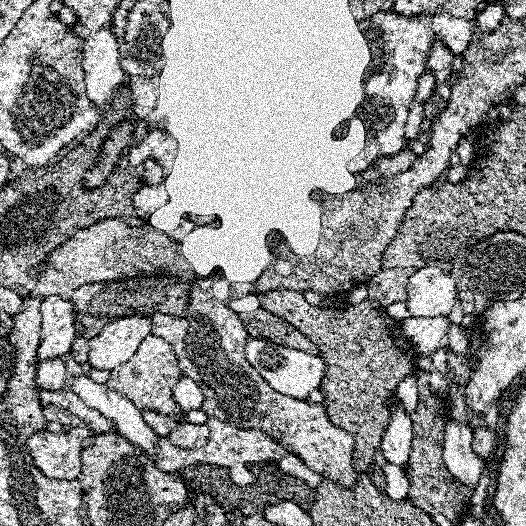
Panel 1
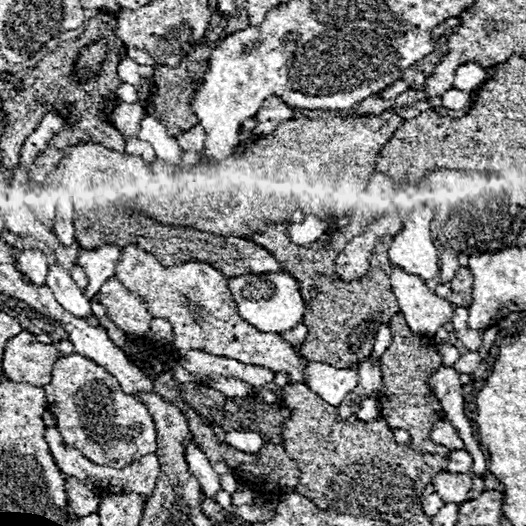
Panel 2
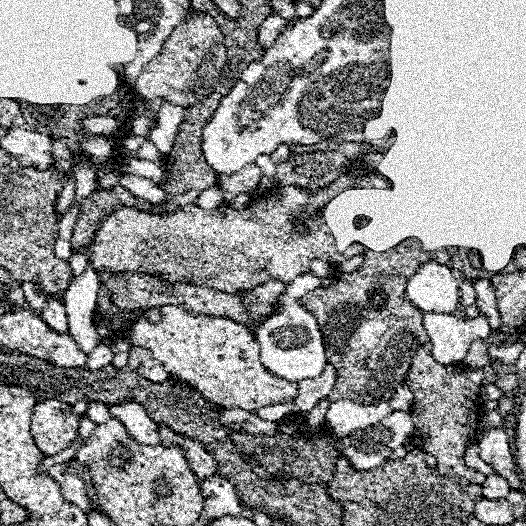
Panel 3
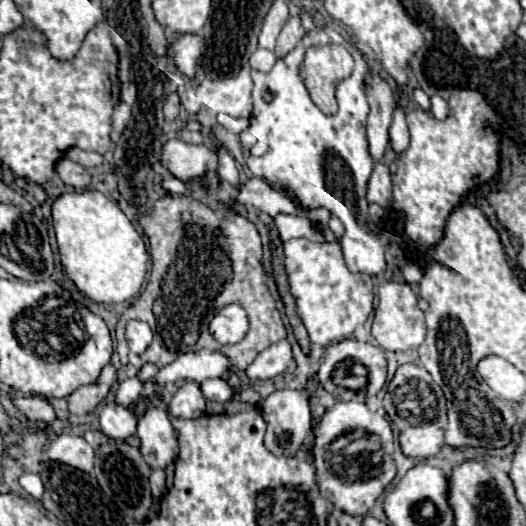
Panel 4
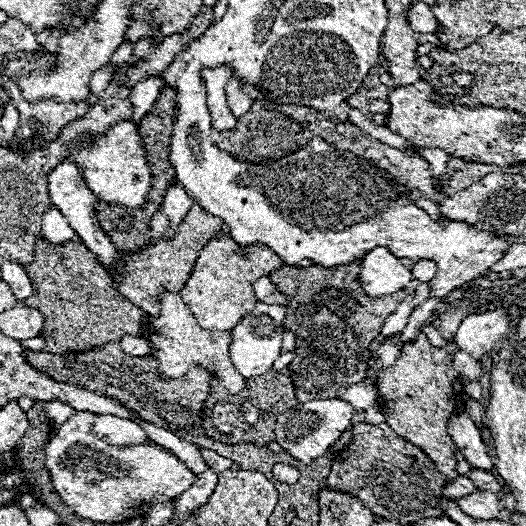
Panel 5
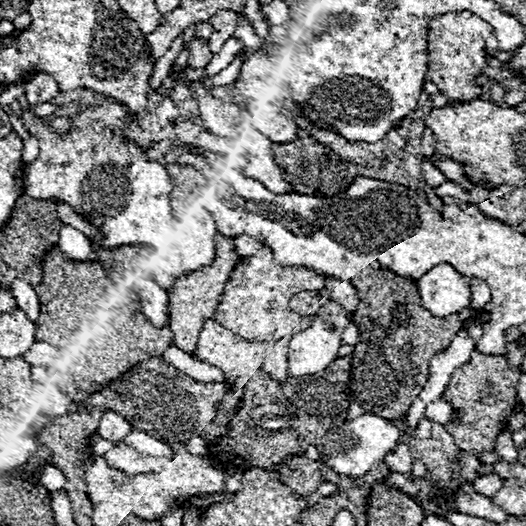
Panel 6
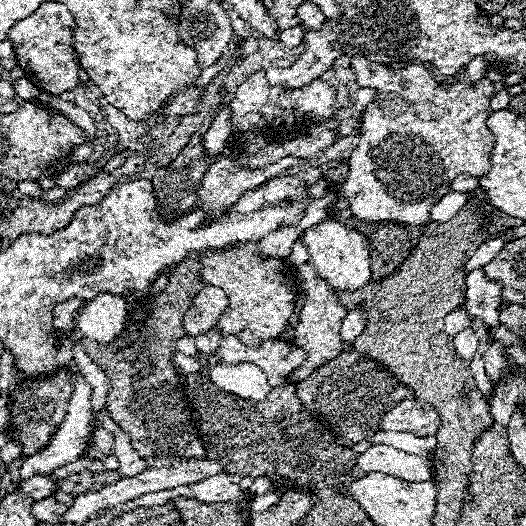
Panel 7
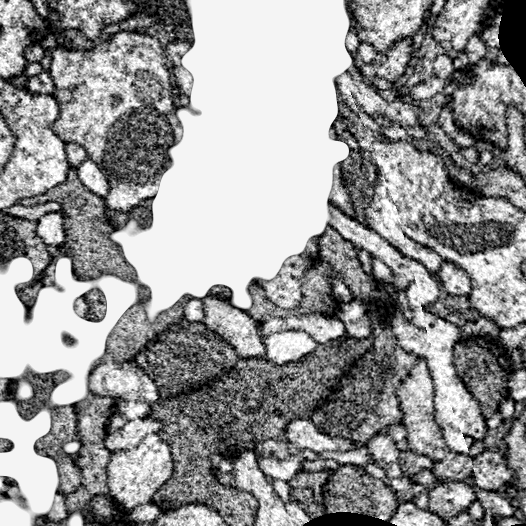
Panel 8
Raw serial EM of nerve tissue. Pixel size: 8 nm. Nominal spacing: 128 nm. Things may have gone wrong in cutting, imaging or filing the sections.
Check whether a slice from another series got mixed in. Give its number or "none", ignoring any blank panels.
4

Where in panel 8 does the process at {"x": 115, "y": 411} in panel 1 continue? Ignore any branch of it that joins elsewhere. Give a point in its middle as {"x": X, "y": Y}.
{"x": 90, "y": 175}

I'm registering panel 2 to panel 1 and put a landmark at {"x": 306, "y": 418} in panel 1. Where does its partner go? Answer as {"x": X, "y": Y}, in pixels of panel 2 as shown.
{"x": 281, "y": 346}

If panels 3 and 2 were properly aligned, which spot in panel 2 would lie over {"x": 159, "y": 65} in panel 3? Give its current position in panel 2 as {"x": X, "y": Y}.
{"x": 145, "y": 13}

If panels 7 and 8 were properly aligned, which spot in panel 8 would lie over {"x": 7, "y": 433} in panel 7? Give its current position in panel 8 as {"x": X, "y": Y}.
{"x": 504, "y": 393}

